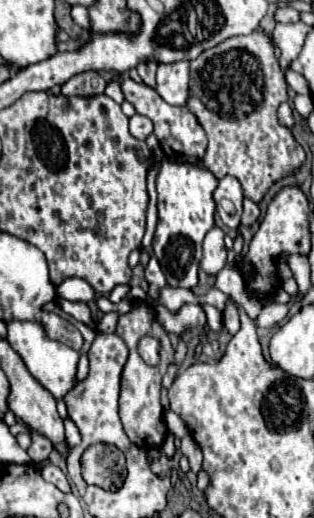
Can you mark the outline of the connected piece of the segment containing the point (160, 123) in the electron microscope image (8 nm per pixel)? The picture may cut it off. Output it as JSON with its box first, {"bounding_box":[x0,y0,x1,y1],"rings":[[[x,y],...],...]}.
{"bounding_box":[122,77,206,165],"rings":[[[130,77],[122,79],[122,91],[126,101],[130,101],[136,109],[136,113],[146,115],[154,123],[154,135],[160,141],[160,147],[166,155],[166,159],[176,161],[176,163],[192,163],[192,165],[202,165],[202,157],[206,153],[206,133],[202,125],[198,125],[194,113],[186,109],[186,105],[168,105],[152,87],[146,83],[136,83]]]}

